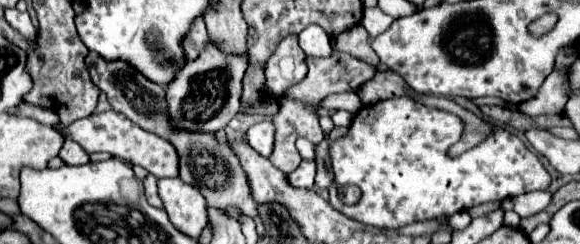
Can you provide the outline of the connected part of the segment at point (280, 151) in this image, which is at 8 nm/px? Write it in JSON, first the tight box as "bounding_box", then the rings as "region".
{"bounding_box":[269,51,375,173],"region":[[[333,51],[331,57],[325,57],[325,59],[307,57],[307,65],[309,65],[307,77],[299,85],[291,87],[285,93],[285,101],[281,103],[281,109],[273,119],[277,131],[275,131],[275,147],[273,147],[273,153],[271,153],[269,161],[277,169],[281,169],[283,173],[295,171],[297,165],[301,163],[301,155],[295,147],[295,141],[299,137],[305,137],[309,141],[323,141],[325,139],[325,135],[319,129],[319,119],[317,119],[315,111],[311,107],[307,107],[307,103],[319,103],[323,97],[327,97],[331,93],[357,91],[365,81],[369,81],[375,75],[375,69],[371,65],[367,65],[367,63],[347,55],[347,53],[339,53],[339,51]]]}

